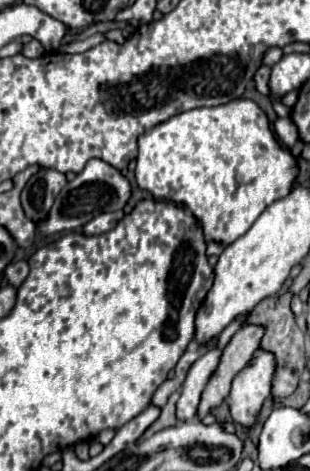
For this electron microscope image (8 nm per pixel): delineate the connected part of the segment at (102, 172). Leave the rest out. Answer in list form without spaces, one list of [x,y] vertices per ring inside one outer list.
[[[90,159],[86,163],[84,171],[78,173],[72,181],[68,181],[68,185],[60,191],[60,195],[56,197],[56,201],[50,209],[50,217],[42,225],[38,225],[38,231],[42,235],[50,235],[50,233],[60,233],[60,231],[82,229],[88,221],[92,221],[94,217],[98,217],[102,213],[112,213],[112,211],[124,209],[130,195],[132,195],[130,181],[116,167],[108,165],[102,159]]]

